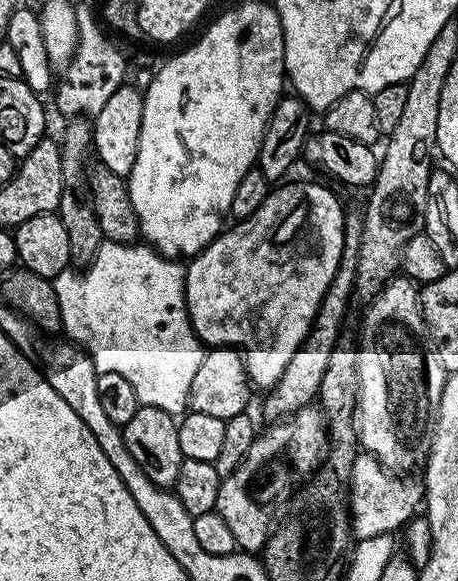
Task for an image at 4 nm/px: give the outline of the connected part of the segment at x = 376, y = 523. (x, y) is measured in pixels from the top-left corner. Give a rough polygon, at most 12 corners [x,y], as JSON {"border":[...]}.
{"border":[[359,453],[349,510],[356,540],[391,535],[416,518],[422,482]]}

